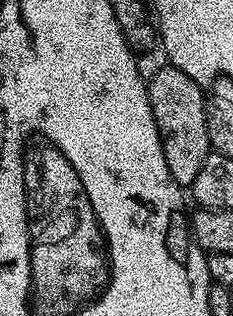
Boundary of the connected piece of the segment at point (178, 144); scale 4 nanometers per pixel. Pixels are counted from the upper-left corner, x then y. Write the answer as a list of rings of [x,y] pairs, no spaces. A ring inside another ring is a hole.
[[[170,65],[162,66],[146,80],[147,96],[157,121],[161,149],[165,149],[165,165],[169,165],[173,181],[189,189],[193,181],[197,181],[197,173],[201,165],[205,165],[205,157],[212,154],[207,128],[207,100],[204,88],[193,77],[189,77],[189,73],[181,73],[181,69]]]

